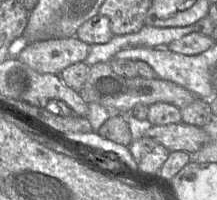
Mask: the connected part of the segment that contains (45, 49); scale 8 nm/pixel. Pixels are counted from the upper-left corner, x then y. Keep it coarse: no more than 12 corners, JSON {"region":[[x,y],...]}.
{"region":[[76,36],[28,42],[17,59],[59,75],[84,62],[90,45]]}

